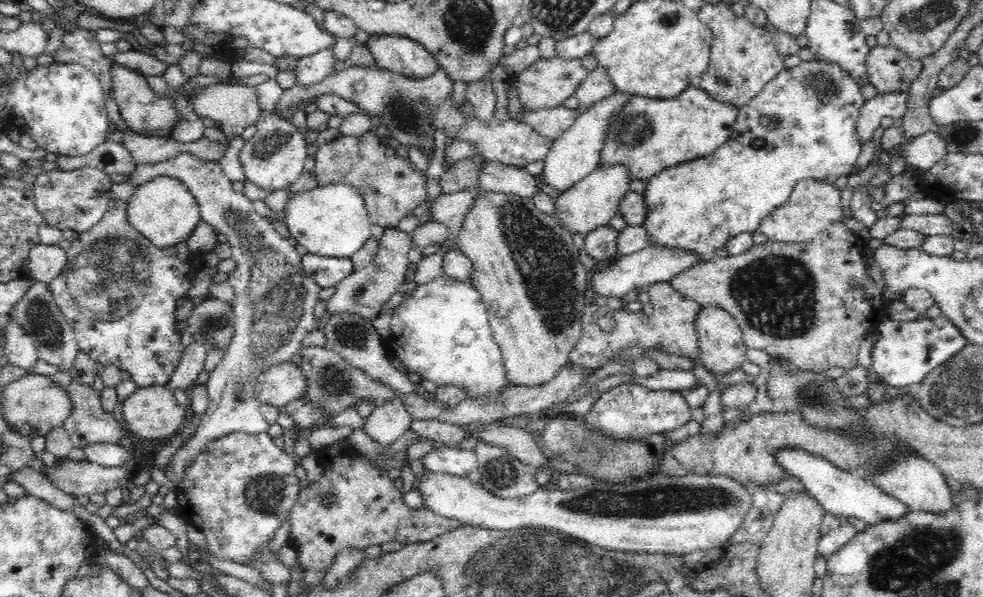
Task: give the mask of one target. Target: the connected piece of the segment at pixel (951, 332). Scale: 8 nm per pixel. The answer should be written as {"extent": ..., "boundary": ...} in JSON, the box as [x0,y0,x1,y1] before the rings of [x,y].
{"extent":[870,314,967,388],"boundary":[[[942,314],[934,319],[920,317],[909,322],[883,318],[878,332],[879,338],[871,350],[870,371],[876,372],[882,383],[894,388],[917,387],[933,368],[950,360],[967,345],[962,331]]]}

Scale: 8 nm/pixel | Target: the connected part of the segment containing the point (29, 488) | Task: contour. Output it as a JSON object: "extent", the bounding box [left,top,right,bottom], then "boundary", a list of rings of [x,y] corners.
{"extent":[7,465,77,513],"boundary":[[[27,465],[18,472],[10,474],[7,478],[9,482],[22,486],[28,495],[44,500],[61,510],[74,513],[77,500],[57,488],[44,473],[40,473]]]}

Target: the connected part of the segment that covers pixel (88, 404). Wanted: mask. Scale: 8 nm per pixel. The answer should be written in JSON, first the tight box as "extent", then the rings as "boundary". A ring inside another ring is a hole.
{"extent":[63,381,124,449],"boundary":[[[72,381],[66,388],[66,392],[73,404],[72,412],[64,422],[63,428],[70,436],[76,448],[84,449],[94,443],[120,443],[124,436],[123,426],[118,424],[112,412],[104,411],[100,392],[92,386],[86,386],[78,381]]]}

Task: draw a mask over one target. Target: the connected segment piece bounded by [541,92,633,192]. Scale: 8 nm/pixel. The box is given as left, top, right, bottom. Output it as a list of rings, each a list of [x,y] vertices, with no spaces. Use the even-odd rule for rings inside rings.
[[[616,92],[604,97],[584,110],[576,122],[564,134],[554,140],[548,154],[544,157],[542,178],[545,184],[566,192],[572,185],[594,172],[601,163],[601,150],[607,137],[607,128],[616,113],[619,113],[633,96]]]

